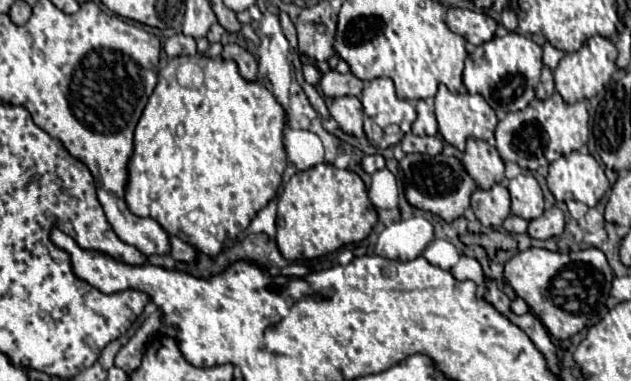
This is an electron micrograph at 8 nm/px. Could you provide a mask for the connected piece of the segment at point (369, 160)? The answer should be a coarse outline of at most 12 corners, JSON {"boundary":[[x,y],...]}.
{"boundary":[[365,155],[361,161],[369,175],[383,167],[381,155]]}

